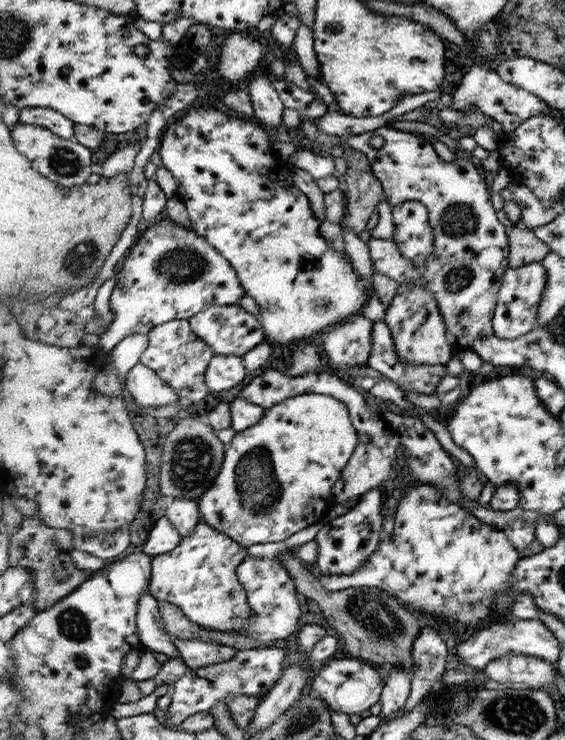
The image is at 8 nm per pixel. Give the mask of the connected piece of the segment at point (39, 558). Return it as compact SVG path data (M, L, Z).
M26 517L22 528L12 538L10 566L27 563L37 583L37 594L32 603L37 610L53 608L60 600L72 595L91 578L87 570L78 568L73 559L76 536L68 529L49 527L40 517Z

